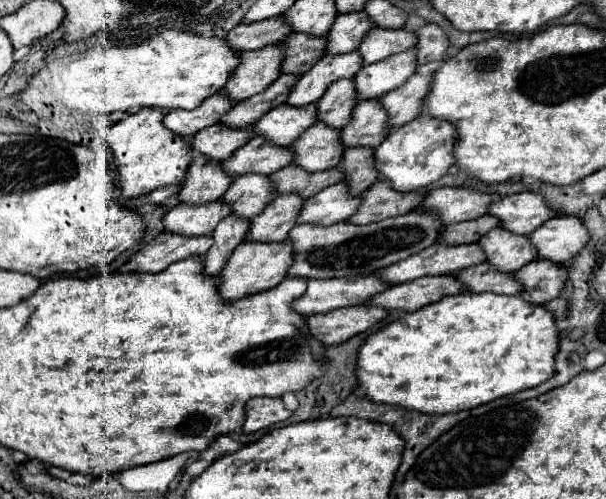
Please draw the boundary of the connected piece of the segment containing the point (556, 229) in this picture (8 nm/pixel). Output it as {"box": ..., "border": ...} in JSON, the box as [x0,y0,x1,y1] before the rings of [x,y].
{"box":[530,217,590,263],"border":[[[556,217],[530,235],[540,259],[566,263],[590,241],[590,231],[578,217]]]}

